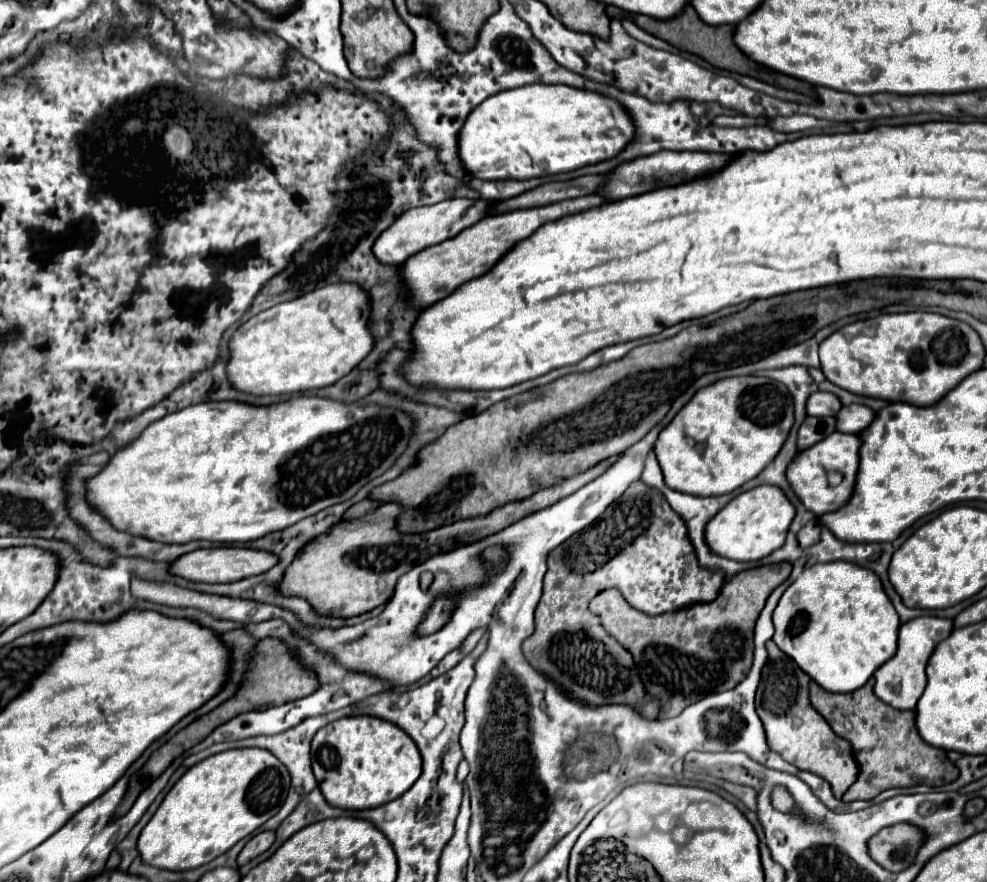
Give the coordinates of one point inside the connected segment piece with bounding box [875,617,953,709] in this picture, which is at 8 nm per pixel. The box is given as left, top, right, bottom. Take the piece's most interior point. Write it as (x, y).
(900, 682)

